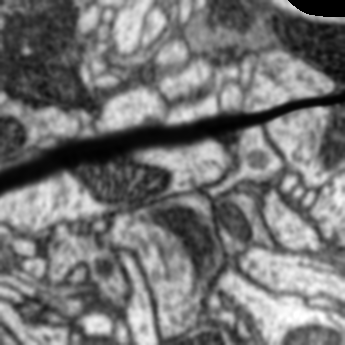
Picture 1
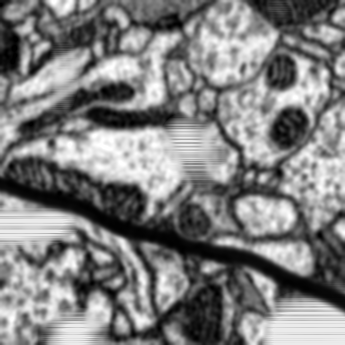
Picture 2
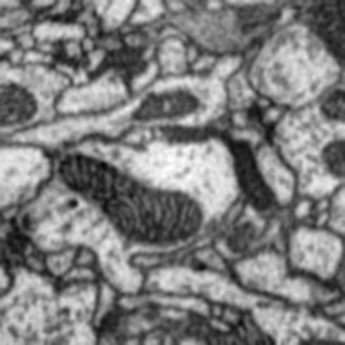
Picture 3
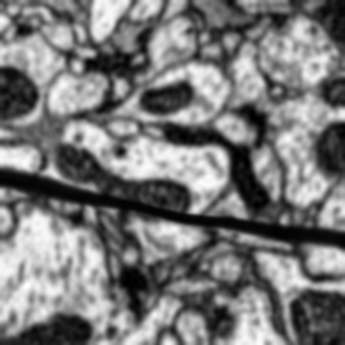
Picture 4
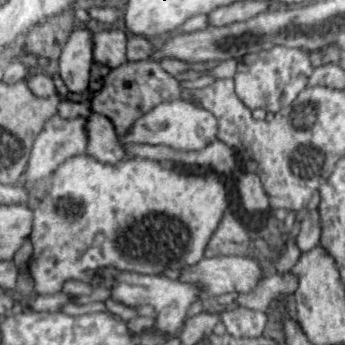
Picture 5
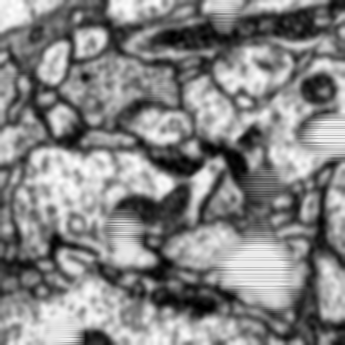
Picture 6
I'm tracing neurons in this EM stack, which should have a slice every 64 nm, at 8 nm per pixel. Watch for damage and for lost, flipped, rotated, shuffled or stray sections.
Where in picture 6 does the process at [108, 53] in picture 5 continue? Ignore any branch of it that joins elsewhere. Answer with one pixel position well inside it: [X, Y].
[89, 41]

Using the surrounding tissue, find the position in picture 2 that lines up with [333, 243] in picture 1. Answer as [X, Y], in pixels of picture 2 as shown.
[312, 209]

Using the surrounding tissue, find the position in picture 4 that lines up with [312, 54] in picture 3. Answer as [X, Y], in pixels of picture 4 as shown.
[314, 44]

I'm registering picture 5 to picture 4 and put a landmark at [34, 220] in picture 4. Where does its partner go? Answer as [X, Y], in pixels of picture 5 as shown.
[29, 330]

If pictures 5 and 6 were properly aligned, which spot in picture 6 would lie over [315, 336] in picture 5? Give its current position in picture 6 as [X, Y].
[323, 301]

